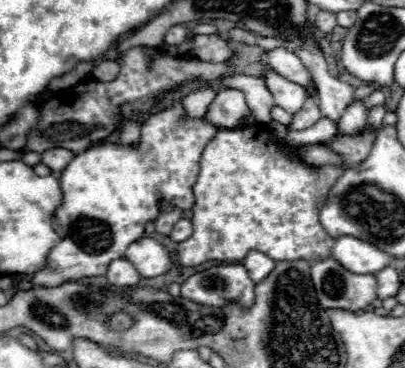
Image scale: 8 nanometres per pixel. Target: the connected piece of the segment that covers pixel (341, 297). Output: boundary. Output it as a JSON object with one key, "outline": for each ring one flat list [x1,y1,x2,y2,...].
{"outline":[[333,257,311,265,311,279,317,299,325,309,361,311,377,297,375,275,351,273]]}

